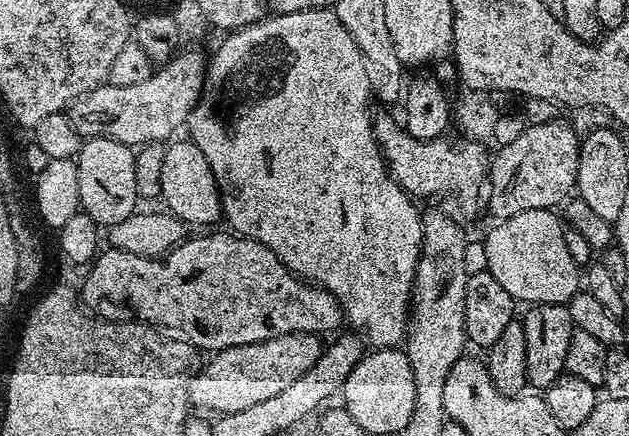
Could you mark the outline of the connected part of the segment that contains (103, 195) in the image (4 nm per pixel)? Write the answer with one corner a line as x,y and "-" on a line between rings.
90,138
81,145
74,161
78,168
80,209
89,214
97,226
107,228
137,213
136,156
133,147
109,138

